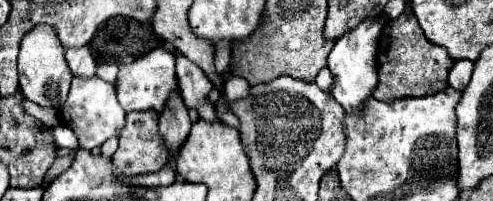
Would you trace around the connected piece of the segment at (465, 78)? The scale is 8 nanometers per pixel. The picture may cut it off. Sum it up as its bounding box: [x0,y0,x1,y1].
[449,59,473,91]

